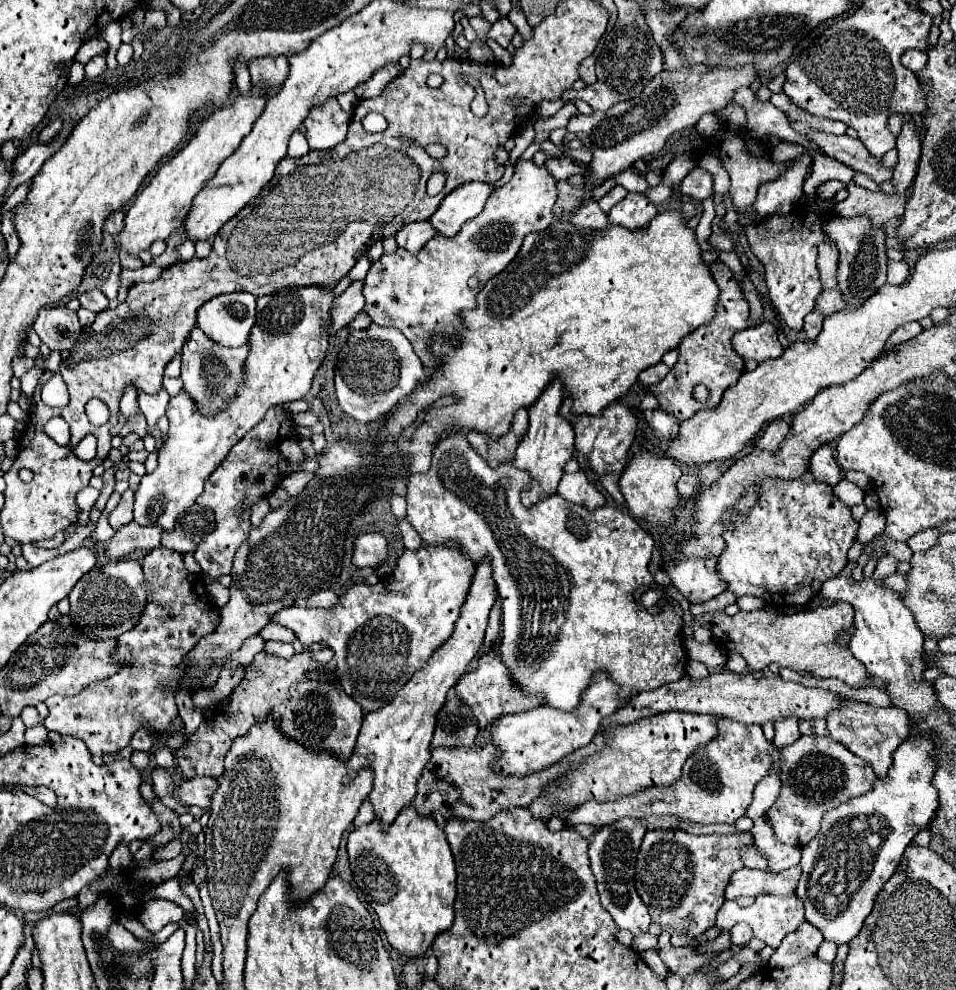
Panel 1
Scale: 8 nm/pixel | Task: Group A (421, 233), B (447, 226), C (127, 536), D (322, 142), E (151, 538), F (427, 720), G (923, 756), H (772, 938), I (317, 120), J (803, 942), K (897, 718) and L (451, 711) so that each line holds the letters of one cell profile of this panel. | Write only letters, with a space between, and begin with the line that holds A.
A
B
C E
D I
F
G
H
J
K
L

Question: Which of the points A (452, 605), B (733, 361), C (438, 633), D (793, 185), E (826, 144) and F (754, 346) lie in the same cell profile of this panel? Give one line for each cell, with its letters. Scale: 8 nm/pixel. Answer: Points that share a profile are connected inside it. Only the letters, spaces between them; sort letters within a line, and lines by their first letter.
A C
B
D
E
F

